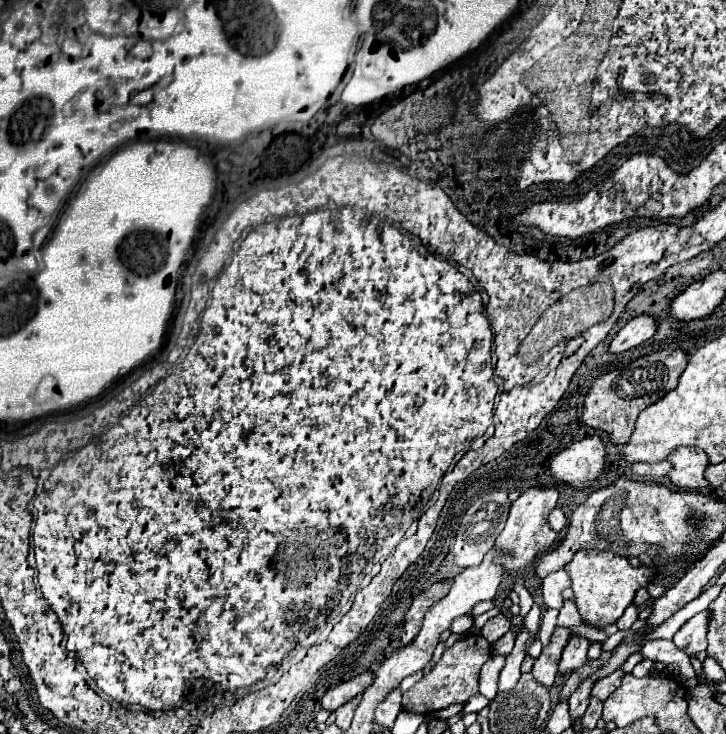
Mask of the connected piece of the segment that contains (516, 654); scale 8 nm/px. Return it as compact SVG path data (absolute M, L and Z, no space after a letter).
M524 626L522 632L520 632L520 636L516 638L514 650L510 652L506 664L504 664L502 672L500 672L498 692L506 692L510 686L514 686L514 684L518 682L518 678L520 678L520 664L522 664L522 660L524 660L524 644L526 644L526 640L528 640L528 630L526 630L526 626Z

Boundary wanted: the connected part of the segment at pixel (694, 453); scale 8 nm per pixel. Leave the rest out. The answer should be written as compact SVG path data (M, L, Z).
M676 448L676 452L672 452L668 460L672 462L672 470L668 472L668 478L680 490L702 490L708 486L708 480L704 478L704 470L710 462L704 450Z

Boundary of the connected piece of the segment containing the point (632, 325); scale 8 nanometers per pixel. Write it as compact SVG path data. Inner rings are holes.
M636 316L612 338L608 352L622 354L622 352L646 342L648 338L652 338L654 332L656 332L656 322L652 316Z

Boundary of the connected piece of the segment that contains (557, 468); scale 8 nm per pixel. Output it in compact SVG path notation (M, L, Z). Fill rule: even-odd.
M588 436L580 442L570 444L560 454L556 454L550 462L550 472L552 472L552 478L556 484L578 486L580 482L584 482L584 484L594 482L604 472L604 462L606 462L606 446L604 446L602 438L600 436Z

